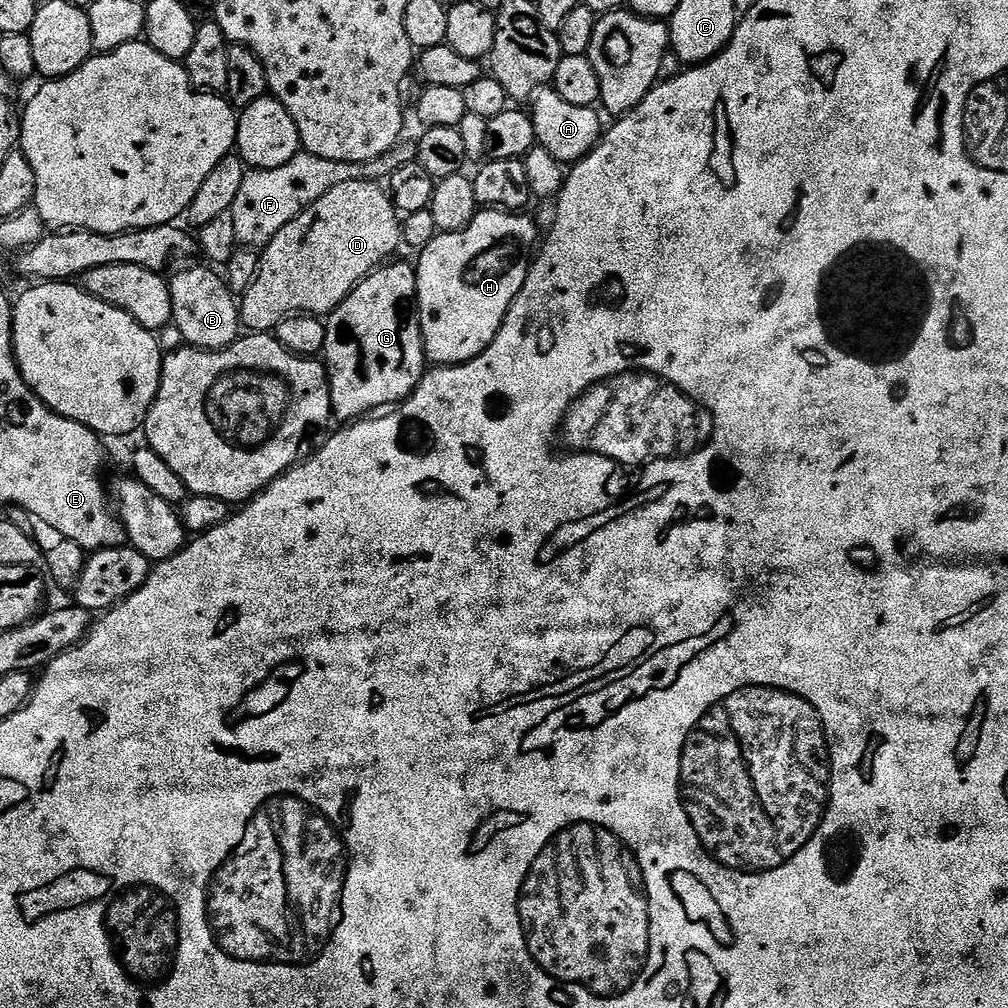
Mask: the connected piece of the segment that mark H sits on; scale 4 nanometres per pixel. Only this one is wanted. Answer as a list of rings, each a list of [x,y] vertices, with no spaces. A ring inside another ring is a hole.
[[[484,208],[477,211],[476,217],[466,226],[457,232],[440,232],[432,241],[430,246],[419,249],[418,256],[420,261],[415,261],[416,270],[416,311],[420,313],[420,329],[424,339],[424,355],[433,365],[451,366],[454,364],[464,364],[468,360],[478,358],[494,342],[494,338],[500,333],[500,327],[504,325],[506,314],[514,302],[514,298],[522,290],[522,286],[528,277],[530,261],[538,248],[538,239],[536,240],[536,224],[524,212],[502,212],[498,208]]]

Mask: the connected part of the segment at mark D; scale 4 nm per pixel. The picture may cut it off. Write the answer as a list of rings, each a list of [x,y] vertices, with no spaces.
[[[364,180],[335,186],[275,234],[273,240],[262,249],[254,286],[243,292],[239,301],[240,322],[249,333],[271,333],[290,314],[327,317],[355,290],[356,285],[389,258],[395,257],[392,255],[396,247],[399,249],[402,244],[402,220],[391,195],[380,188],[379,183]]]

